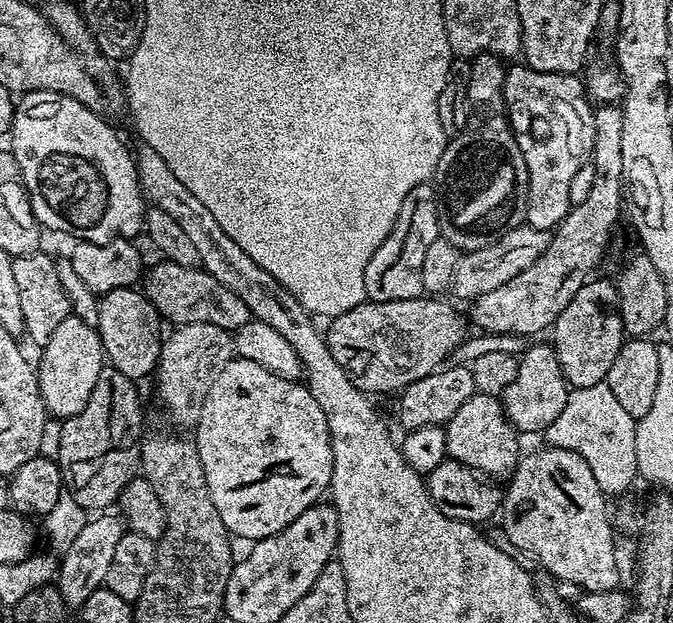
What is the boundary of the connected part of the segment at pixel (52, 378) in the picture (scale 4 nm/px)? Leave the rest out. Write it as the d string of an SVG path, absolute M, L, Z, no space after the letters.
M70 315L54 329L54 334L50 334L50 342L42 345L41 352L44 353L35 369L45 409L56 418L77 416L82 406L86 406L90 390L94 390L94 382L98 382L98 374L106 366L99 331L86 326L82 318Z

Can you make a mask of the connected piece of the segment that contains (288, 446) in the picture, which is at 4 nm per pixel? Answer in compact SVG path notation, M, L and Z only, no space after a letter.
M234 358L214 378L194 429L194 443L202 458L206 486L218 518L222 518L233 537L241 536L247 542L279 534L317 503L332 482L332 447L322 406L314 402L314 394L303 383L282 378L258 366L258 362Z

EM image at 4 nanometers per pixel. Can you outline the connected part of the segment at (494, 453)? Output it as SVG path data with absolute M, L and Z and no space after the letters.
M476 391L470 398L466 398L458 414L450 418L450 422L444 428L444 433L448 456L488 478L511 477L522 455L521 437L514 425L509 422L508 417L504 415L504 406L499 396Z

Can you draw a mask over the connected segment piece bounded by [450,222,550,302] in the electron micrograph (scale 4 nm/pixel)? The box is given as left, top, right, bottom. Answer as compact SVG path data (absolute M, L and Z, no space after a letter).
M525 222L495 240L490 246L482 246L482 250L463 253L458 262L458 270L454 270L451 295L471 302L482 294L490 294L490 290L498 290L498 286L506 286L510 278L518 278L518 274L522 274L526 266L534 266L534 262L538 262L540 255L548 248L549 239L549 233L531 228Z

